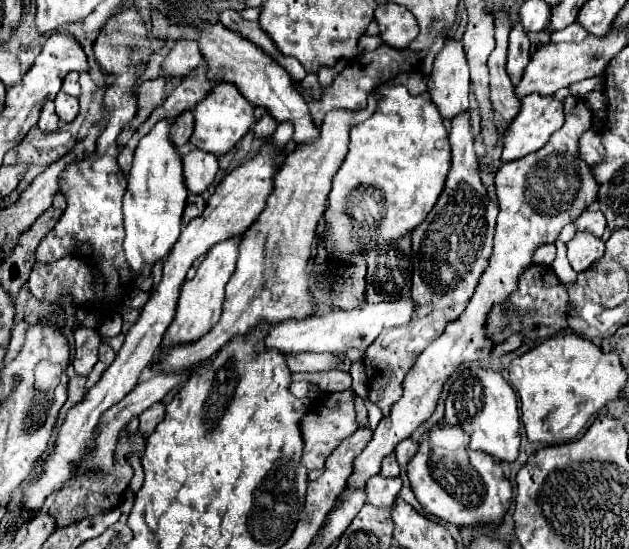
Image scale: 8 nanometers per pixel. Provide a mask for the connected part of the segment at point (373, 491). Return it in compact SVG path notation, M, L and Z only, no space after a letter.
M376 474L376 476L372 476L368 480L368 486L366 486L368 502L372 502L374 506L390 510L392 504L396 502L396 498L398 498L400 488L402 488L400 476L396 476L396 478L384 478L384 476Z

